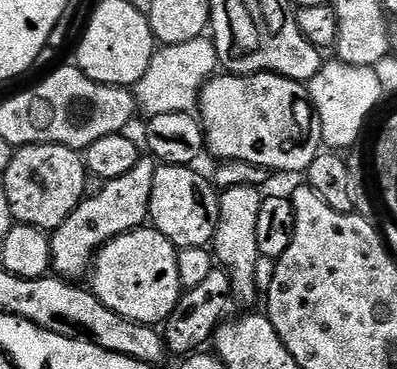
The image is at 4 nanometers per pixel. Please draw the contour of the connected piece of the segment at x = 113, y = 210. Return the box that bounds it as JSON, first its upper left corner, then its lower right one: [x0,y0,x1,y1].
[51,156,157,279]

